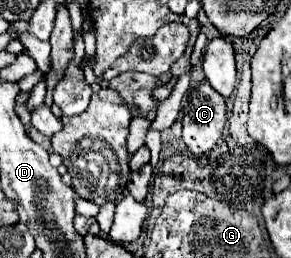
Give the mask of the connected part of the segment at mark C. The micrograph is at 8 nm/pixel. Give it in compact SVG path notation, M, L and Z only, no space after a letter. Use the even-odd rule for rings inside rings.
M207 83L191 87L183 97L183 141L193 155L209 153L225 127L225 99Z

